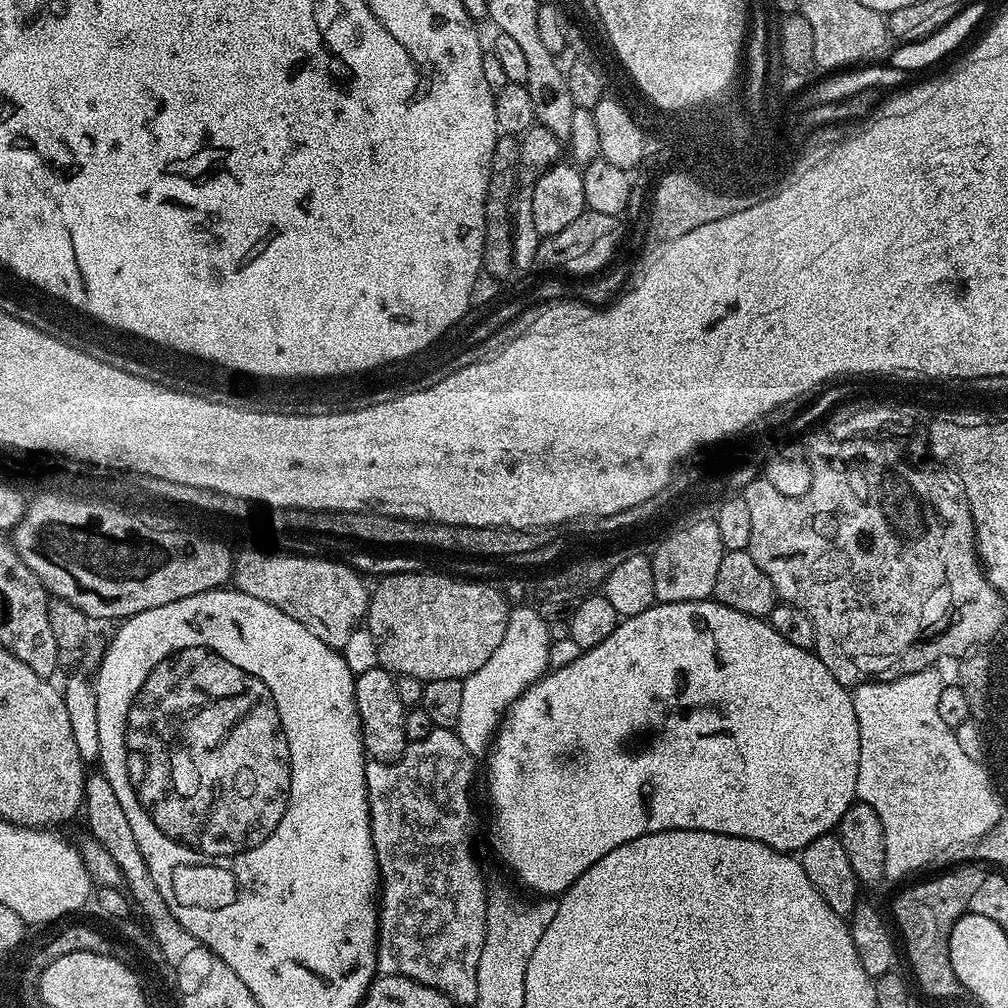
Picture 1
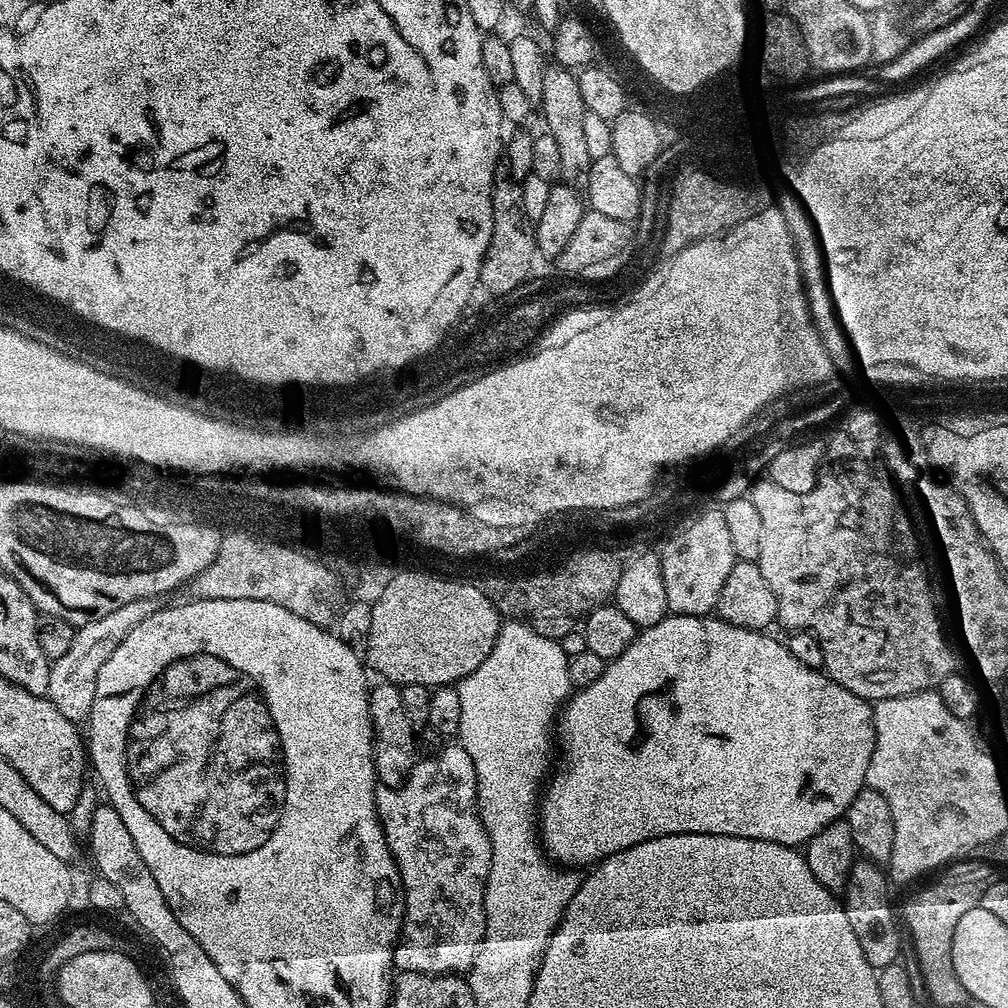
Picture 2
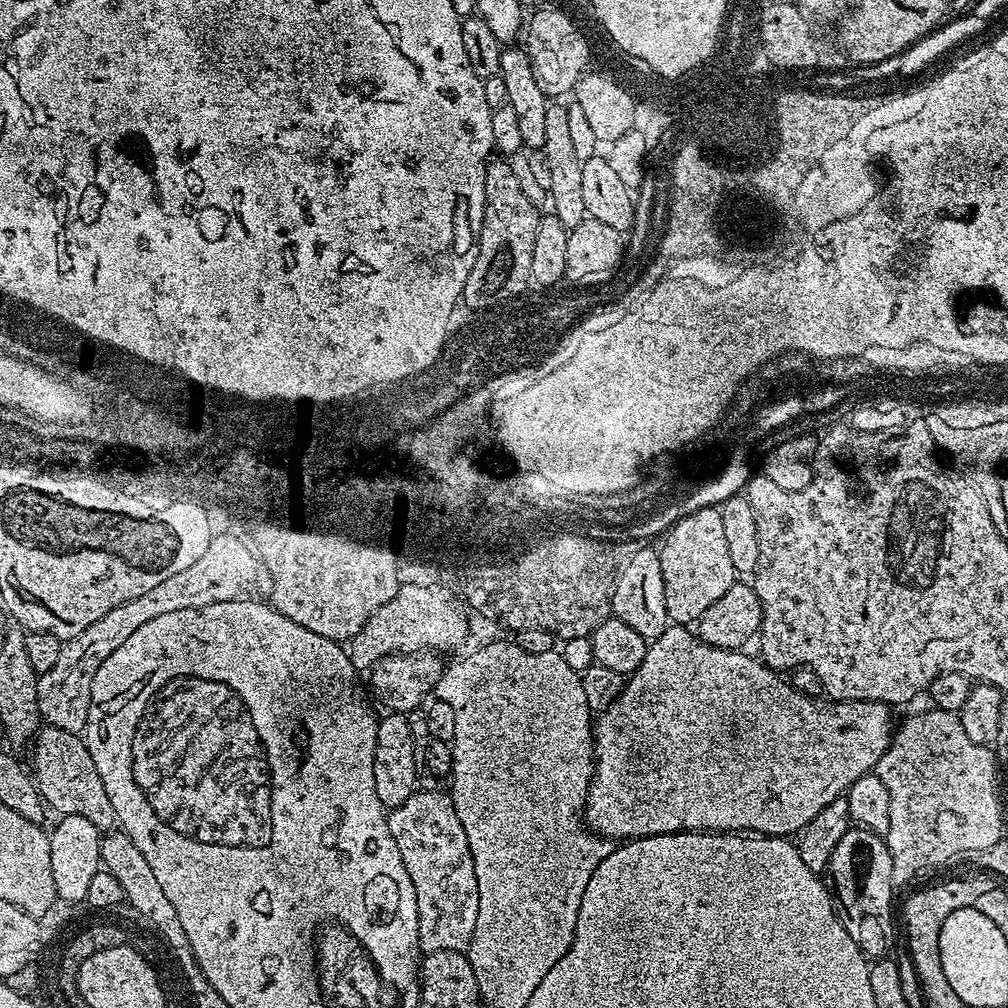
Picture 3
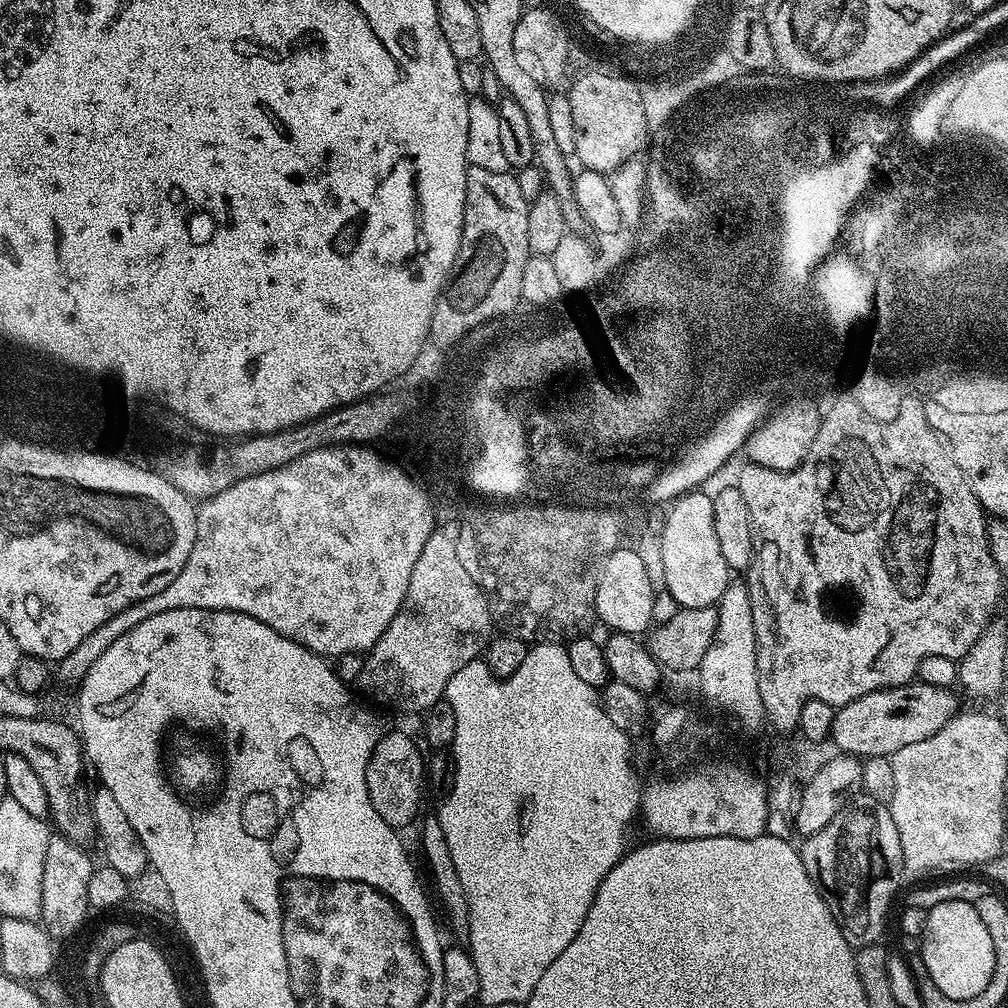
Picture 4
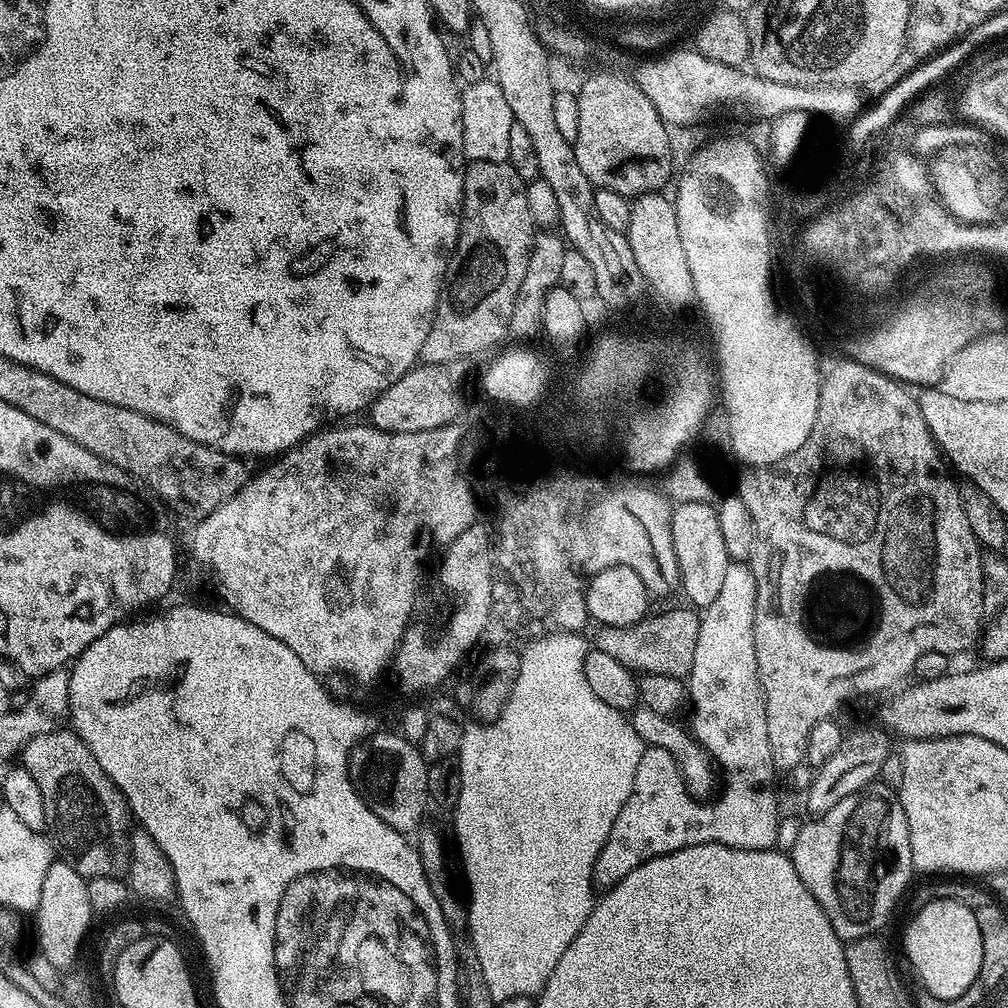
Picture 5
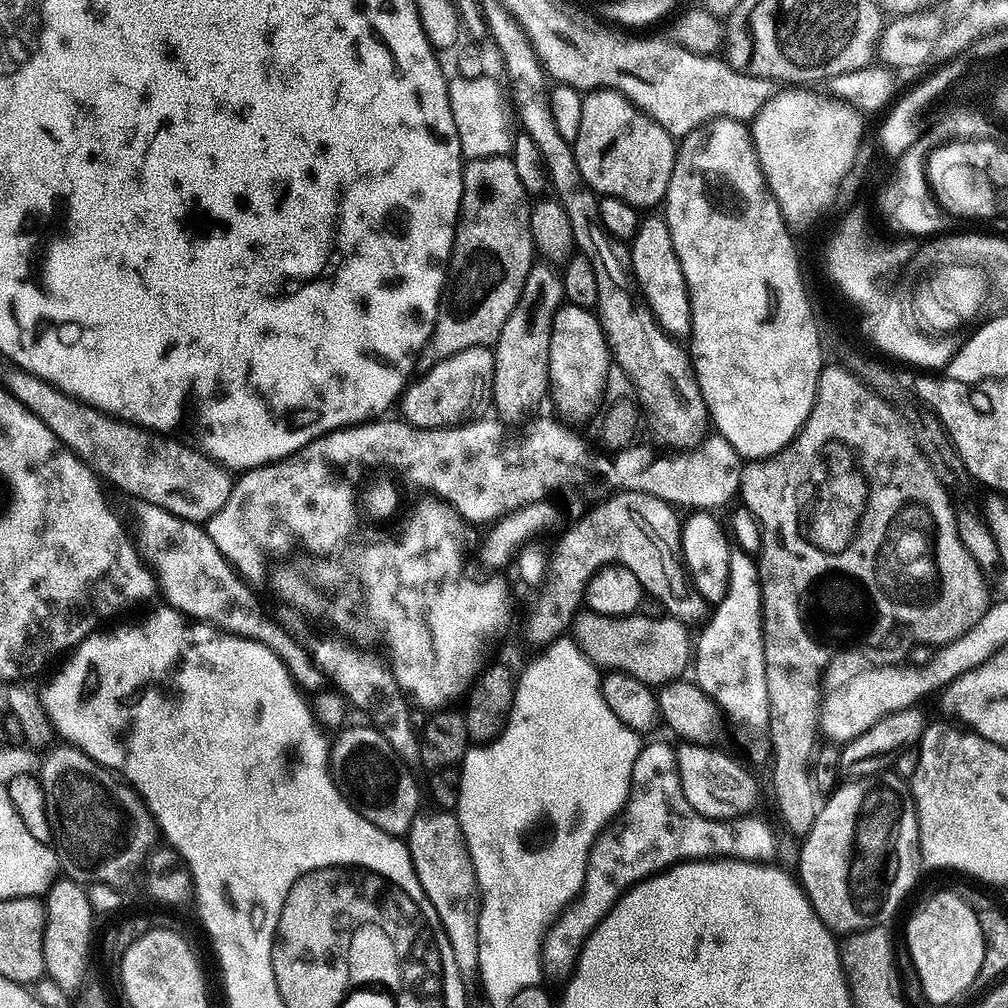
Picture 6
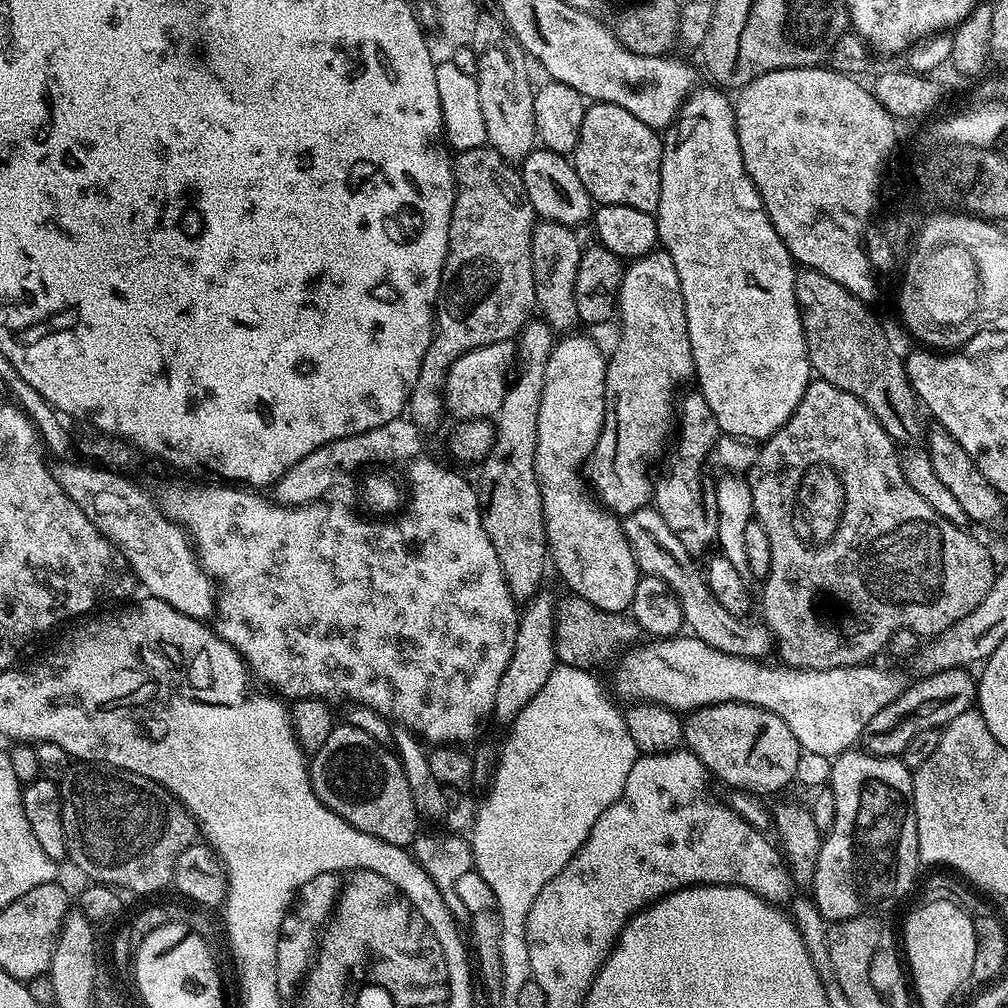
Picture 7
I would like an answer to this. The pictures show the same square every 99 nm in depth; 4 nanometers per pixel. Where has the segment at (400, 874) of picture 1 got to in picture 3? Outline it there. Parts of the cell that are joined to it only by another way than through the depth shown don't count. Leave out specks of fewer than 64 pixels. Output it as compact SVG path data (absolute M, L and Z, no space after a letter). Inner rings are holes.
M417 790L401 805L388 812L388 825L398 842L406 872L414 882L416 901L418 902L418 920L420 922L420 946L425 953L438 950L458 950L464 952L474 938L478 922L478 878L474 870L474 858L466 830L452 805L451 795L444 792L423 792Z

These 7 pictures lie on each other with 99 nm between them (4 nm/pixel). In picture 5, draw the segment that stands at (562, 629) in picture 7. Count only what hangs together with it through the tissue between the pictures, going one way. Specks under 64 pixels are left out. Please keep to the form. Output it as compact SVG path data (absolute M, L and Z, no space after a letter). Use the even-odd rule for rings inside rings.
M691 607L672 608L669 612L649 614L644 619L623 628L622 626L601 627L594 647L602 654L610 654L637 674L662 674L663 676L687 677L694 662L694 646L698 646L699 615Z

